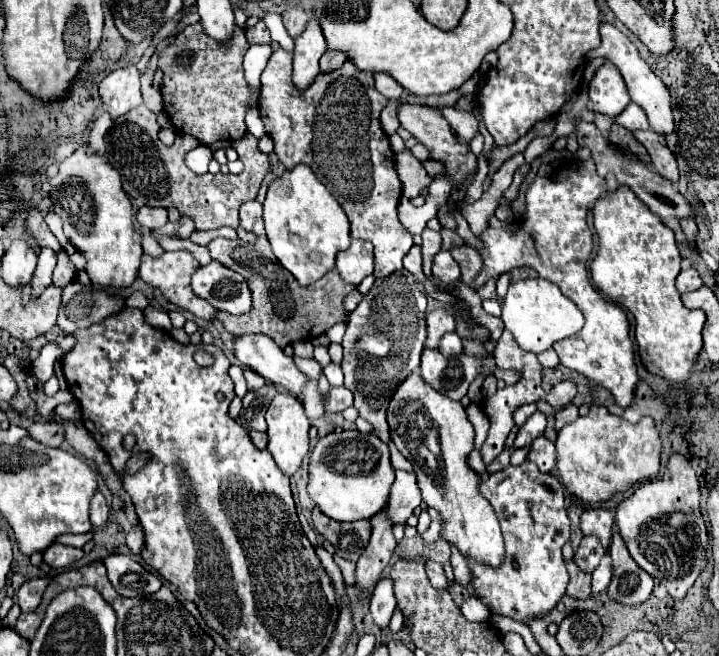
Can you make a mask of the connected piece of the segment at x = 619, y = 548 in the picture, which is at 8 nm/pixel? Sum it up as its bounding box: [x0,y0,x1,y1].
[609,528,653,604]

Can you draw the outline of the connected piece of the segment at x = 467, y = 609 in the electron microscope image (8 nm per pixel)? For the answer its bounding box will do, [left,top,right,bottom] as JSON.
[459,596,489,622]

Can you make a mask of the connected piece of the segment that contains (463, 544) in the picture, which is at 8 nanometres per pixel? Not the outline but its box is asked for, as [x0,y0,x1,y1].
[387,374,505,568]

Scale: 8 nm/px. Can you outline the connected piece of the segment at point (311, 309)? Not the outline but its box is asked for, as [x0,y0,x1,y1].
[209,200,355,348]

